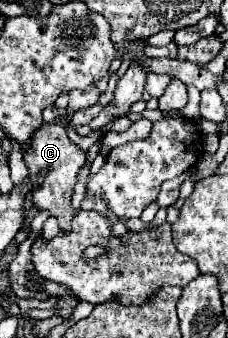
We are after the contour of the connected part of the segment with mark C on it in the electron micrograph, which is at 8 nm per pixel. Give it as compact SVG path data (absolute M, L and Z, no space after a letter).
M44 123L36 133L32 133L28 147L22 145L24 163L30 169L32 177L44 177L44 183L38 183L38 189L32 193L32 201L36 207L50 211L50 215L58 217L58 225L62 231L70 229L70 221L74 217L74 209L70 205L72 189L76 183L78 169L86 161L86 153L80 151L66 135L66 129L58 123Z

